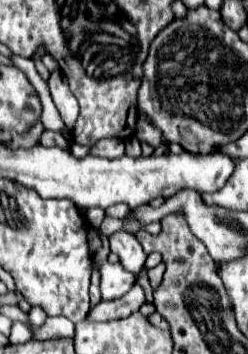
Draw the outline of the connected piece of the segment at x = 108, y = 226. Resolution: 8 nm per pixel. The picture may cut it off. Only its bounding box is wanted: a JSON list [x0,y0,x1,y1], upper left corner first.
[101,216,125,236]

